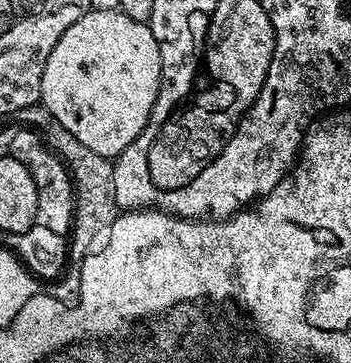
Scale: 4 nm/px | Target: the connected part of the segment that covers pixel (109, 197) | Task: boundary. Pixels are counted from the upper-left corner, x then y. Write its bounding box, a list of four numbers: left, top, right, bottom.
[16,104,116,263]

